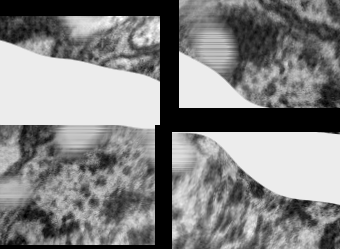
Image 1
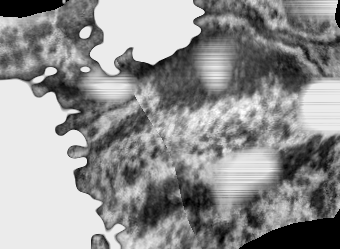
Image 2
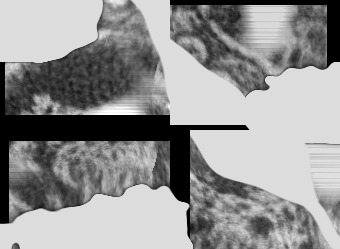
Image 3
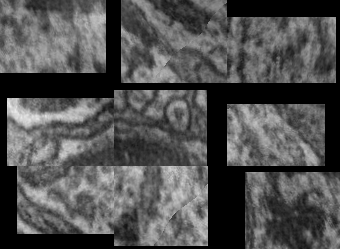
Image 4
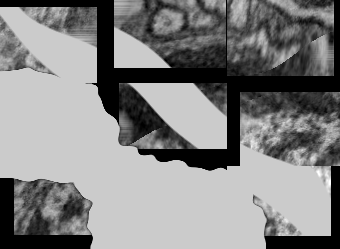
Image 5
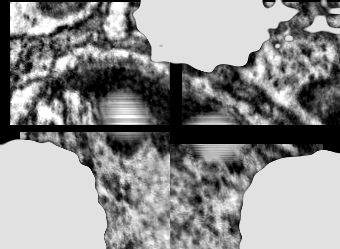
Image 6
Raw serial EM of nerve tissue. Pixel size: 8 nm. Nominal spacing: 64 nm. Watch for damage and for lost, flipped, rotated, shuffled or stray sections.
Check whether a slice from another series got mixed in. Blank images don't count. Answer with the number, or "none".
none

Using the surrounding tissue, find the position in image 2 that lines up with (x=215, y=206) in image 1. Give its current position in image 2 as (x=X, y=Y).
(x=206, y=148)

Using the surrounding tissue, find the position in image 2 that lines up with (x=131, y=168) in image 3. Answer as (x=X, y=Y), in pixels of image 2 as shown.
(x=195, y=148)

